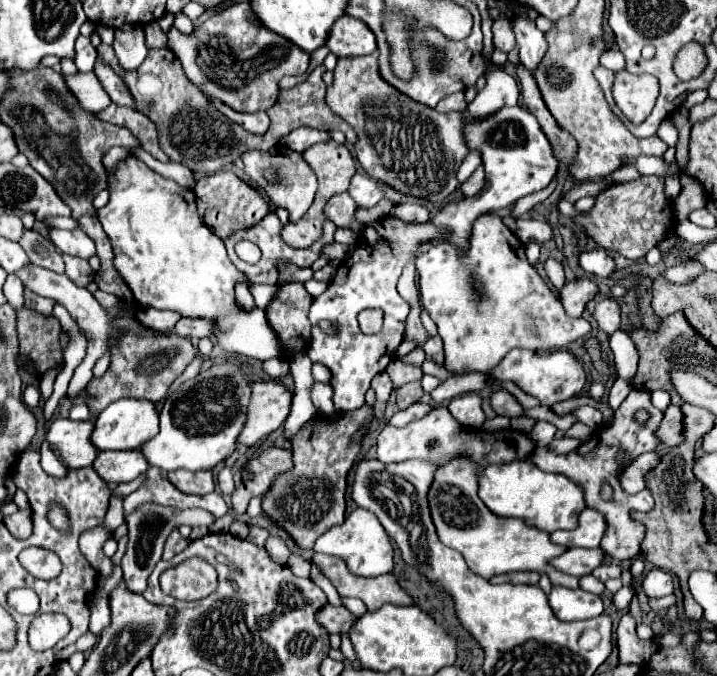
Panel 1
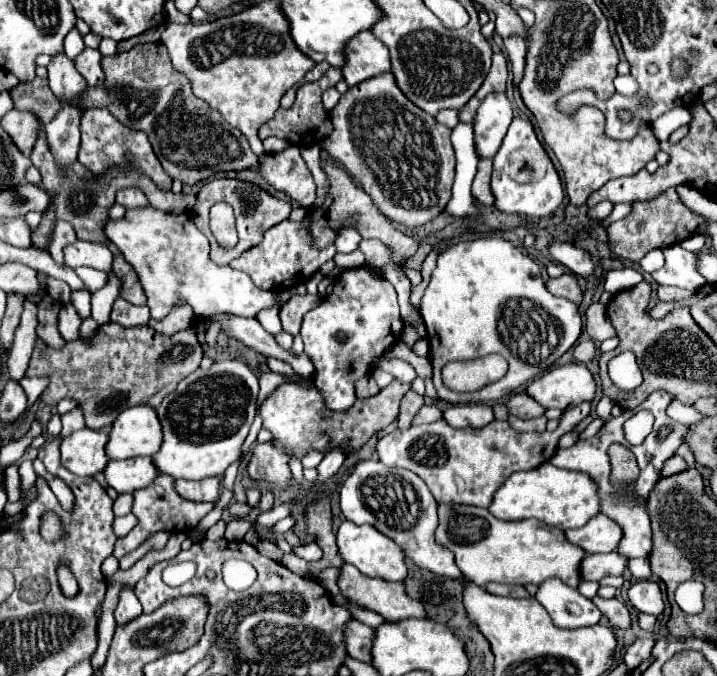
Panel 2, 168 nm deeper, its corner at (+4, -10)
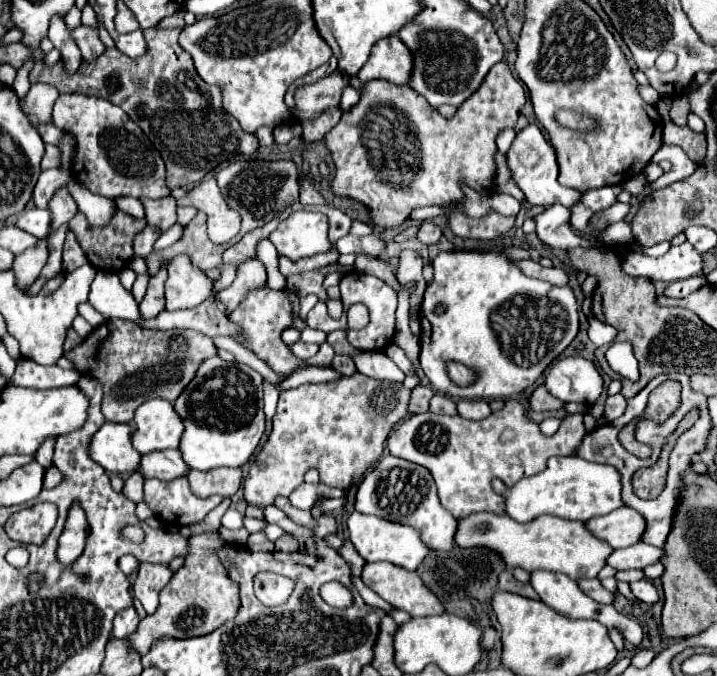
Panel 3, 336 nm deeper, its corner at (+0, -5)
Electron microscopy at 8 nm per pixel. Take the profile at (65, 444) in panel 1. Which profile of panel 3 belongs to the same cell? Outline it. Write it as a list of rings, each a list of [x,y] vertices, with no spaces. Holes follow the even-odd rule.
[[[105,422],[91,438],[91,460],[113,474],[131,474],[139,466],[139,454],[131,446],[131,424]]]

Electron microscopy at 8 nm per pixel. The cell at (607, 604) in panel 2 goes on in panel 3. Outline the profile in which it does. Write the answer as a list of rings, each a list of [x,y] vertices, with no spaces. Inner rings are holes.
[[[587,578],[579,580],[579,586],[581,586],[581,590],[589,598],[593,598],[597,602],[603,602],[603,604],[615,604],[615,594],[609,592],[609,590],[605,590],[597,578],[593,578],[593,580],[587,580]]]

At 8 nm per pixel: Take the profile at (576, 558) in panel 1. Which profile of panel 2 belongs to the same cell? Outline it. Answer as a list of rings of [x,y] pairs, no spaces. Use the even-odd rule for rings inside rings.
[[[599,553],[587,555],[581,563],[583,581],[599,581],[607,575],[623,575],[629,559],[619,553]]]

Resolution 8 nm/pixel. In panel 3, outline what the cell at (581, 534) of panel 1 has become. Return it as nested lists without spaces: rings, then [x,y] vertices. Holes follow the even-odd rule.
[[[621,506],[613,510],[611,514],[595,516],[587,520],[585,526],[593,536],[605,540],[611,548],[627,548],[639,542],[645,530],[645,520],[633,508]]]

